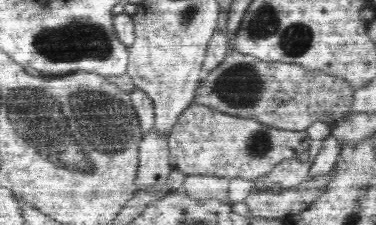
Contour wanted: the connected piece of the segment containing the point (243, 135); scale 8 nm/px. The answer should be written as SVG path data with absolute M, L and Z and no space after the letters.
M203 105L184 109L168 139L170 165L185 175L216 175L256 181L282 162L307 153L312 139L306 131L271 128L254 118L238 118Z

